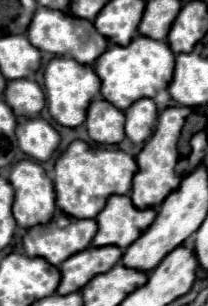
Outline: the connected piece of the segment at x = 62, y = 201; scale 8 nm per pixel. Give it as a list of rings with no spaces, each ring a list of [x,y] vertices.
[[[72,141],[68,149],[56,159],[54,173],[56,205],[70,217],[94,219],[104,209],[110,195],[130,193],[132,177],[136,173],[136,161],[120,149],[104,149],[94,147],[86,141]]]

